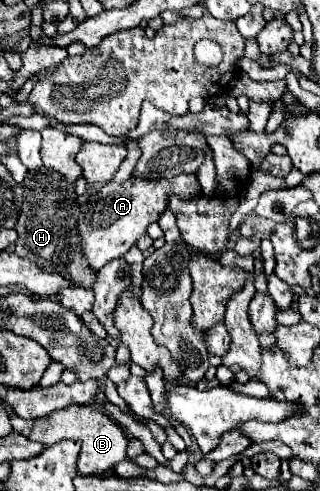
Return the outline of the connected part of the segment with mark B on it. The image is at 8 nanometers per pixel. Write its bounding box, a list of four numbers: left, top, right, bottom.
[29,403,129,475]

